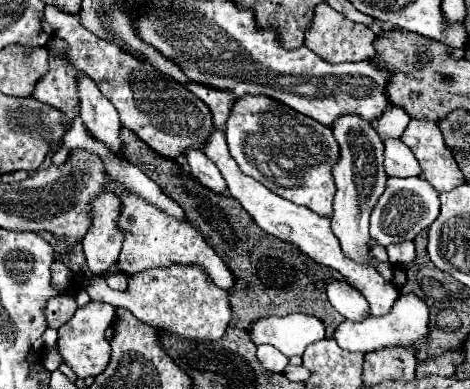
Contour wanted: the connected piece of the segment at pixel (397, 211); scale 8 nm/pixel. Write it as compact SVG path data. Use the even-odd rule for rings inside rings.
M388 178L384 194L378 198L370 216L370 236L374 242L388 246L394 242L414 240L440 214L436 190L424 178Z

